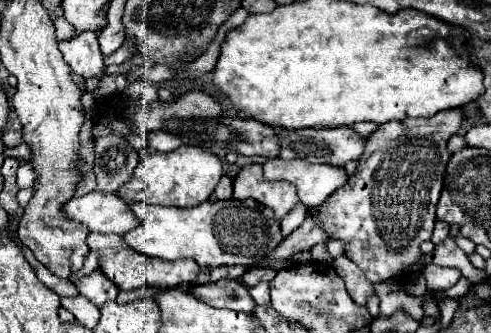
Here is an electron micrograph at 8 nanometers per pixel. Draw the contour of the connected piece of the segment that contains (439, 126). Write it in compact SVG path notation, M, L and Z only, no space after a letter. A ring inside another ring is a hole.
M453 108L447 112L437 112L433 118L409 118L409 120L391 120L381 124L375 132L367 136L365 152L359 160L355 174L349 178L345 186L335 190L331 198L327 198L319 208L315 208L317 218L321 218L321 230L331 240L341 240L345 248L345 256L351 258L367 278L377 284L415 266L421 256L419 244L431 238L431 230L435 224L435 208L443 190L443 174L447 162L451 158L447 150L447 140L459 132L463 124L465 112L461 108Z

